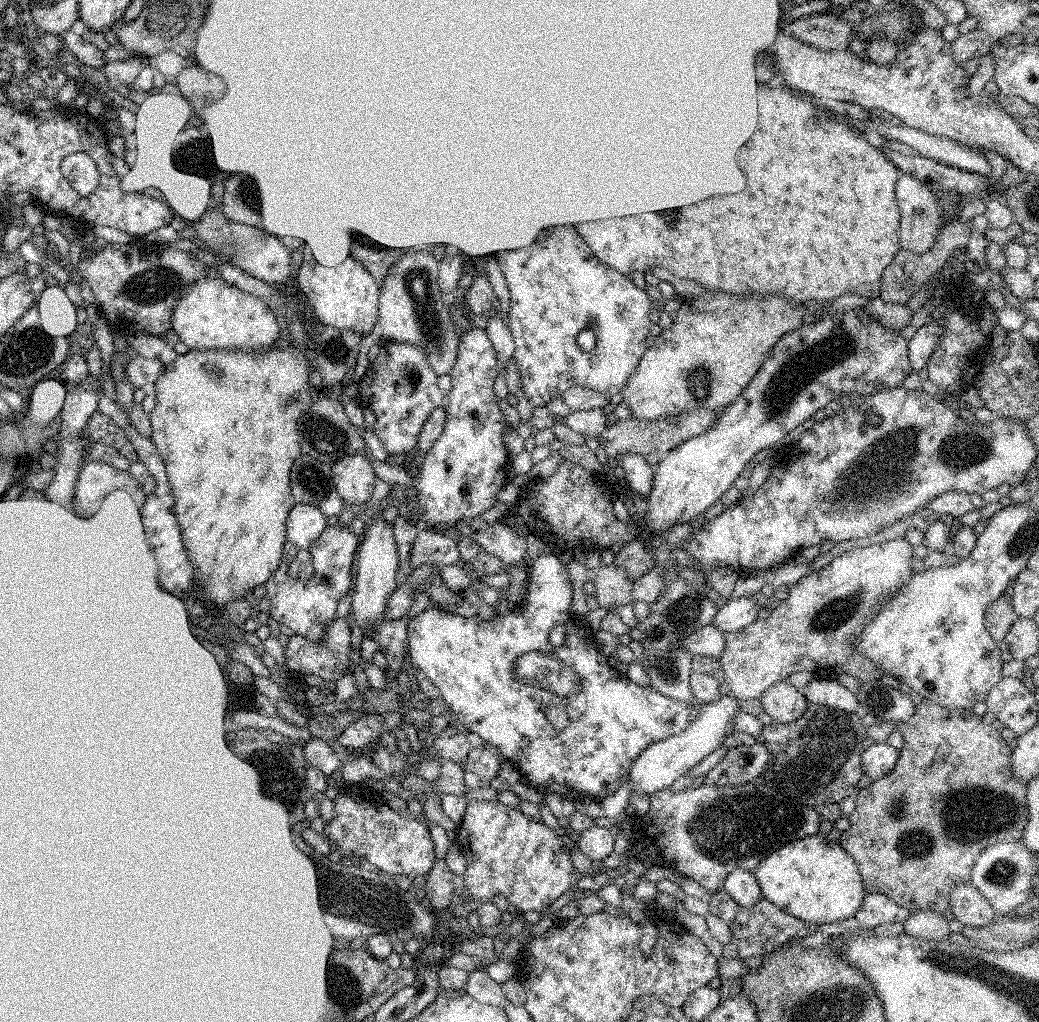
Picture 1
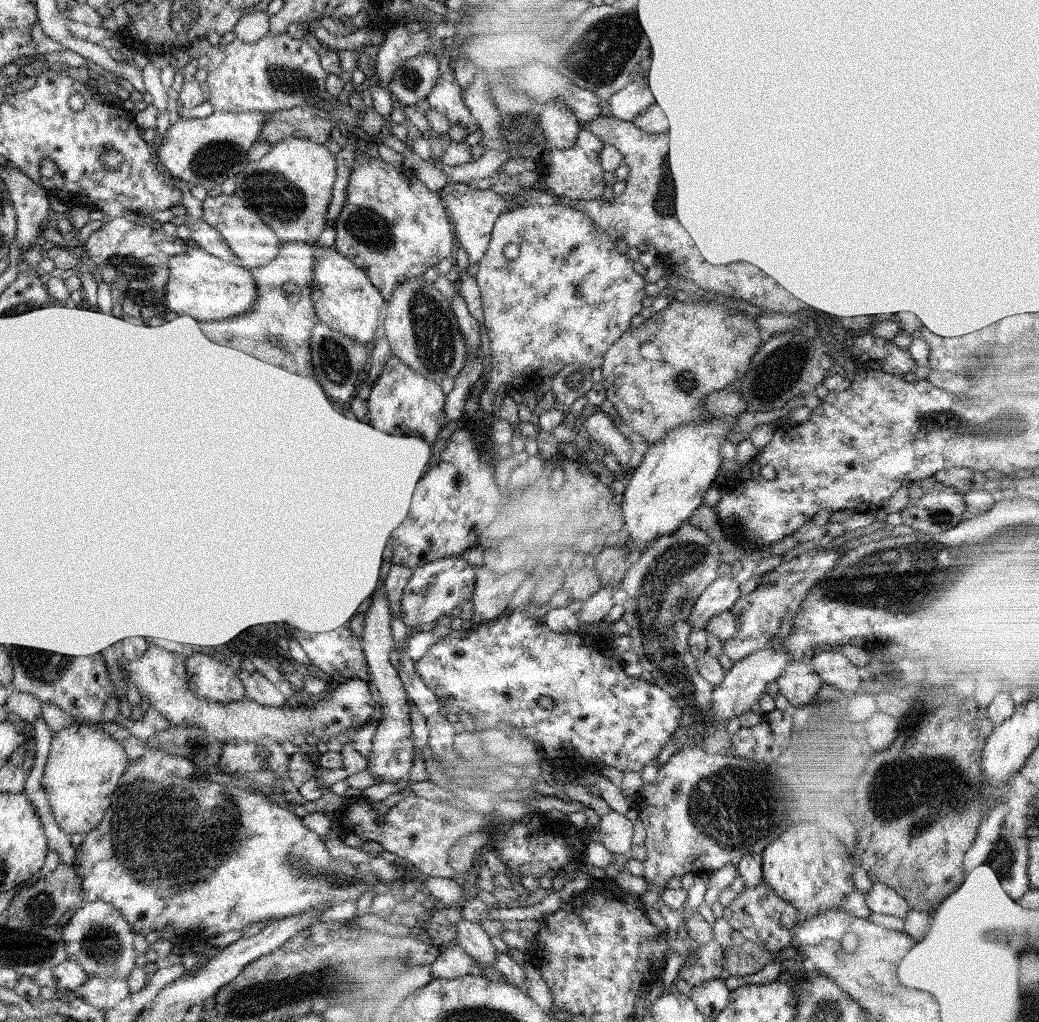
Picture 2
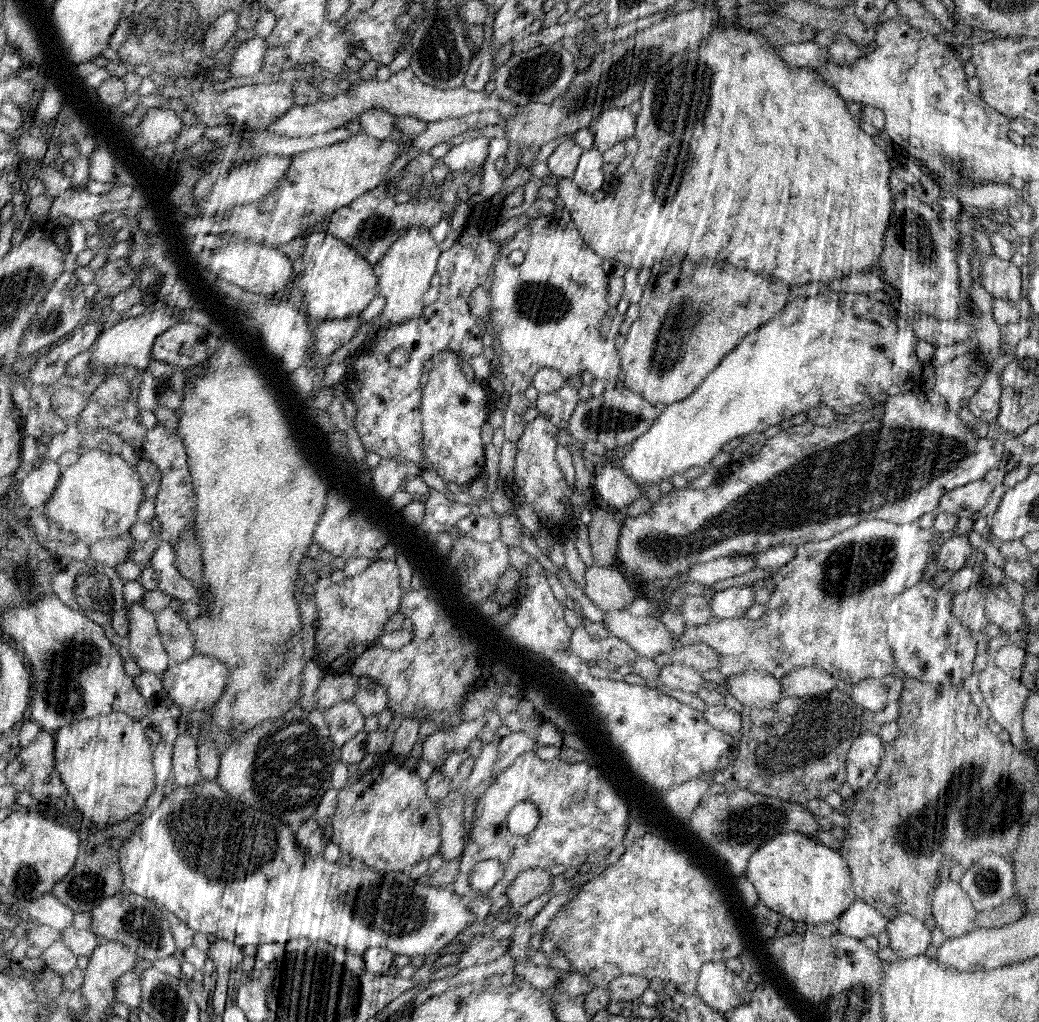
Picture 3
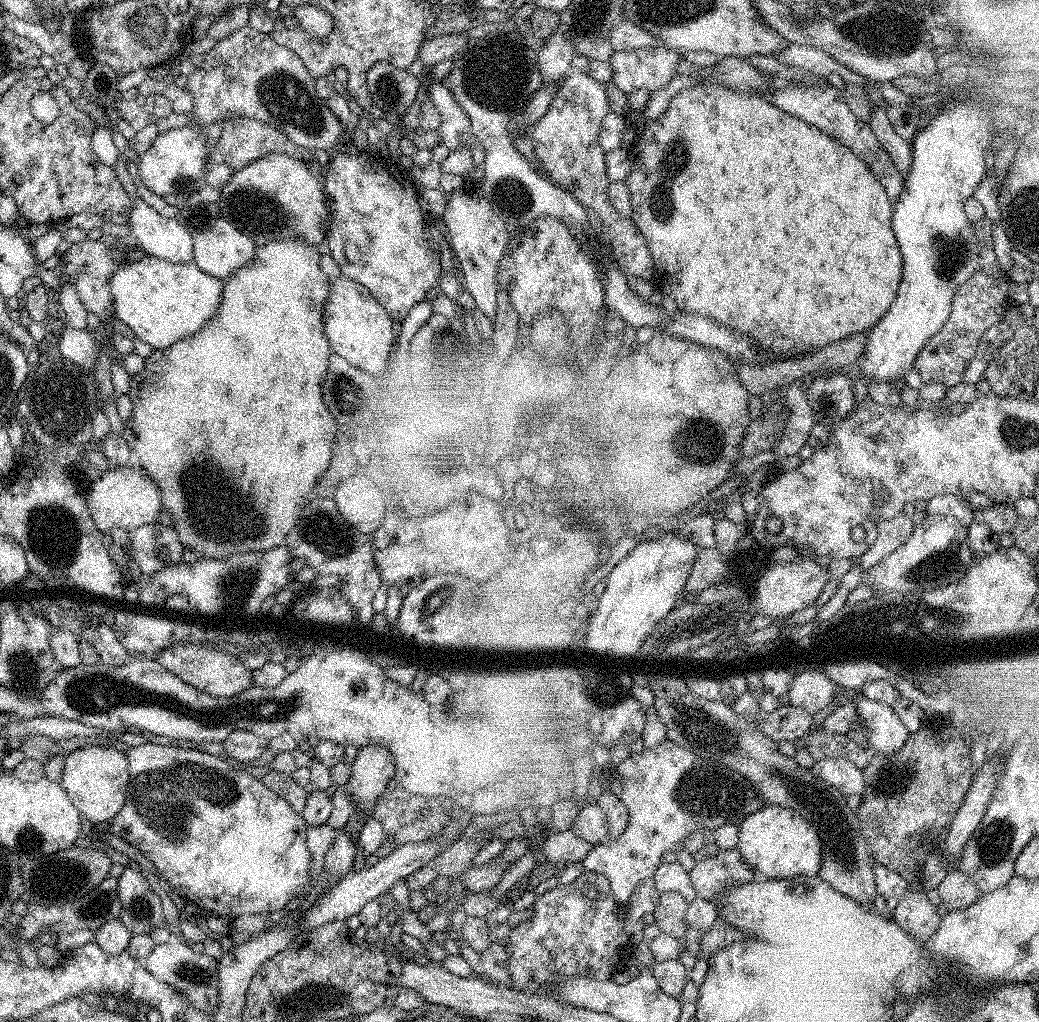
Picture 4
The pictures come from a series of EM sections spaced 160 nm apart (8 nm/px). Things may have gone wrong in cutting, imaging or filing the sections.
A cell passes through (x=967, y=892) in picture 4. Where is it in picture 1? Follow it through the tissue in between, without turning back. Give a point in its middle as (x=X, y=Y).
(x=968, y=905)

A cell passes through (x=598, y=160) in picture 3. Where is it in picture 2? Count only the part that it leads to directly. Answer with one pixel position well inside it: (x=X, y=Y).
(x=574, y=173)

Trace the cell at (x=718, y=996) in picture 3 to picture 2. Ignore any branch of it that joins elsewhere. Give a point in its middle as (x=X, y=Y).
(x=677, y=1018)

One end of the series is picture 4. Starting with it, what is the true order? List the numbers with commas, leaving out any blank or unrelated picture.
4, 2, 1, 3

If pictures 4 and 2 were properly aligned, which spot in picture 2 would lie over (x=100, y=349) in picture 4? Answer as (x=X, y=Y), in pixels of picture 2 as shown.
(x=131, y=317)

